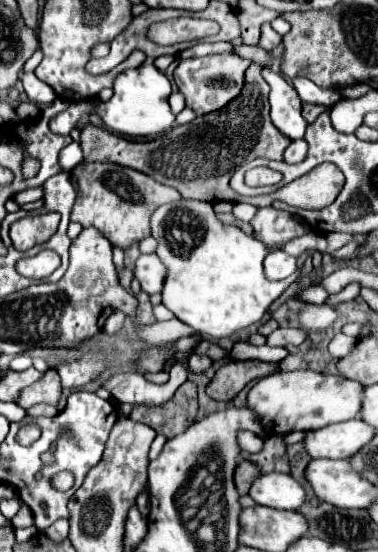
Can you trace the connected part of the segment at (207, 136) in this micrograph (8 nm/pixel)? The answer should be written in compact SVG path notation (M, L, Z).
M258 62L250 64L250 68L246 70L242 94L238 94L238 98L228 102L222 110L206 116L196 116L190 124L174 126L168 134L150 142L132 142L94 124L86 124L82 128L80 140L84 162L112 162L134 168L152 176L160 184L176 188L182 198L208 202L250 202L250 198L236 194L228 186L234 168L254 158L282 160L282 154L290 144L290 140L272 126L272 120L268 116L270 86L262 78L262 68L264 66Z

